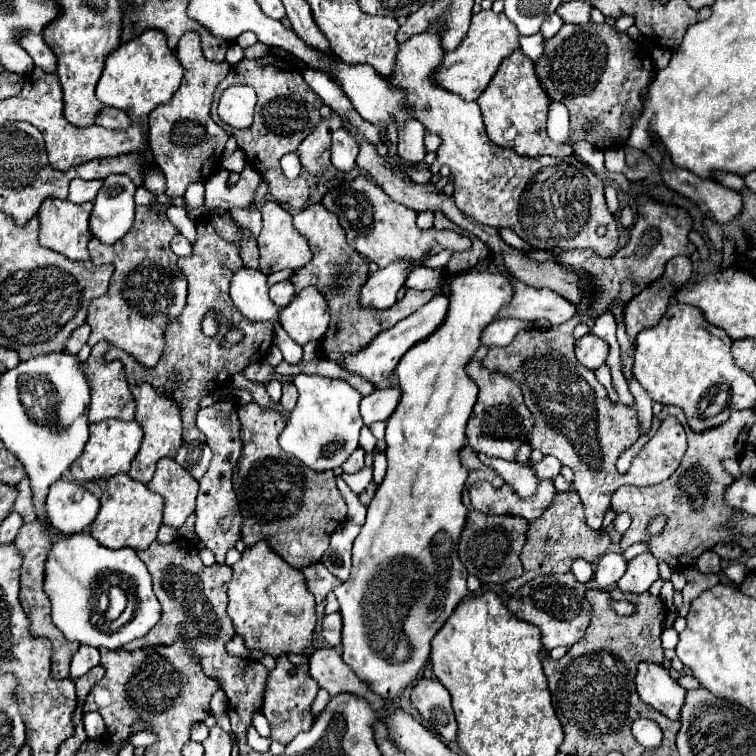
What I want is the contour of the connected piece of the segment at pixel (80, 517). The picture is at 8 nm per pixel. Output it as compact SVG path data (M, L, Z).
M70 480L52 484L46 498L46 516L50 524L66 534L84 530L96 518L96 496Z

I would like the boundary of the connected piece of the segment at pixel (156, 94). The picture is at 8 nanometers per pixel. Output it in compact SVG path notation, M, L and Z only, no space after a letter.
M144 30L140 36L134 36L132 40L120 42L120 46L106 56L104 70L102 70L102 76L100 76L98 86L96 86L96 96L98 96L98 100L102 104L124 110L130 116L132 122L146 122L148 114L156 106L166 104L174 96L174 92L178 90L178 86L182 82L182 76L184 76L184 68L182 68L180 60L176 58L174 50L168 48L164 32L160 32L160 30Z

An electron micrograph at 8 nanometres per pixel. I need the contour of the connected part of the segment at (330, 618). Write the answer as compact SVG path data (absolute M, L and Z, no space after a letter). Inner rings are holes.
M338 612L324 616L324 620L322 620L322 636L332 648L340 646L340 630L342 630L342 618L340 618Z

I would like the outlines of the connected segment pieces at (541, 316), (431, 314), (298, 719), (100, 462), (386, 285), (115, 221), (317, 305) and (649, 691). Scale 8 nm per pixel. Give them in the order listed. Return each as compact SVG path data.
M514 280L512 284L516 298L512 298L512 304L508 304L508 308L504 308L498 318L514 316L528 322L548 320L550 324L564 324L576 314L576 306L572 302L564 300L560 294L548 288L536 290L520 280Z
M444 294L434 296L426 306L418 308L412 316L408 316L408 318L400 320L396 326L392 326L392 328L380 332L366 348L362 348L362 350L356 352L356 354L344 356L344 366L342 366L342 368L344 368L346 372L352 372L352 374L358 374L358 376L366 378L368 382L374 384L376 390L392 388L392 384L394 384L394 382L392 382L392 372L394 372L394 368L398 366L400 358L402 358L418 340L430 336L430 334L442 324L442 320L444 320L444 316L446 316L446 308L448 308L448 298L446 298Z
M288 656L276 658L276 668L268 674L268 684L266 684L266 694L264 694L264 704L262 704L262 714L268 718L272 734L272 740L278 740L280 744L292 742L300 732L308 732L312 728L314 716L312 716L312 702L316 698L318 684L312 680L308 674L306 664L292 664Z
M104 420L98 424L90 424L90 438L84 446L82 456L72 464L70 474L76 480L98 480L98 478L108 478L120 472L130 470L130 462L140 450L144 430L136 420L124 422L124 420Z
M398 260L396 264L386 266L384 270L378 270L368 276L366 284L360 290L358 304L362 308L388 308L396 302L398 290L406 282L408 264L404 260Z
M110 174L102 180L90 214L92 236L104 244L114 244L134 220L134 182L126 174Z
M316 286L304 288L280 312L282 328L300 346L306 342L318 342L326 334L328 322L330 322L328 302Z
M640 662L636 672L636 690L642 702L668 718L678 718L680 704L684 704L684 688L672 680L664 666Z

